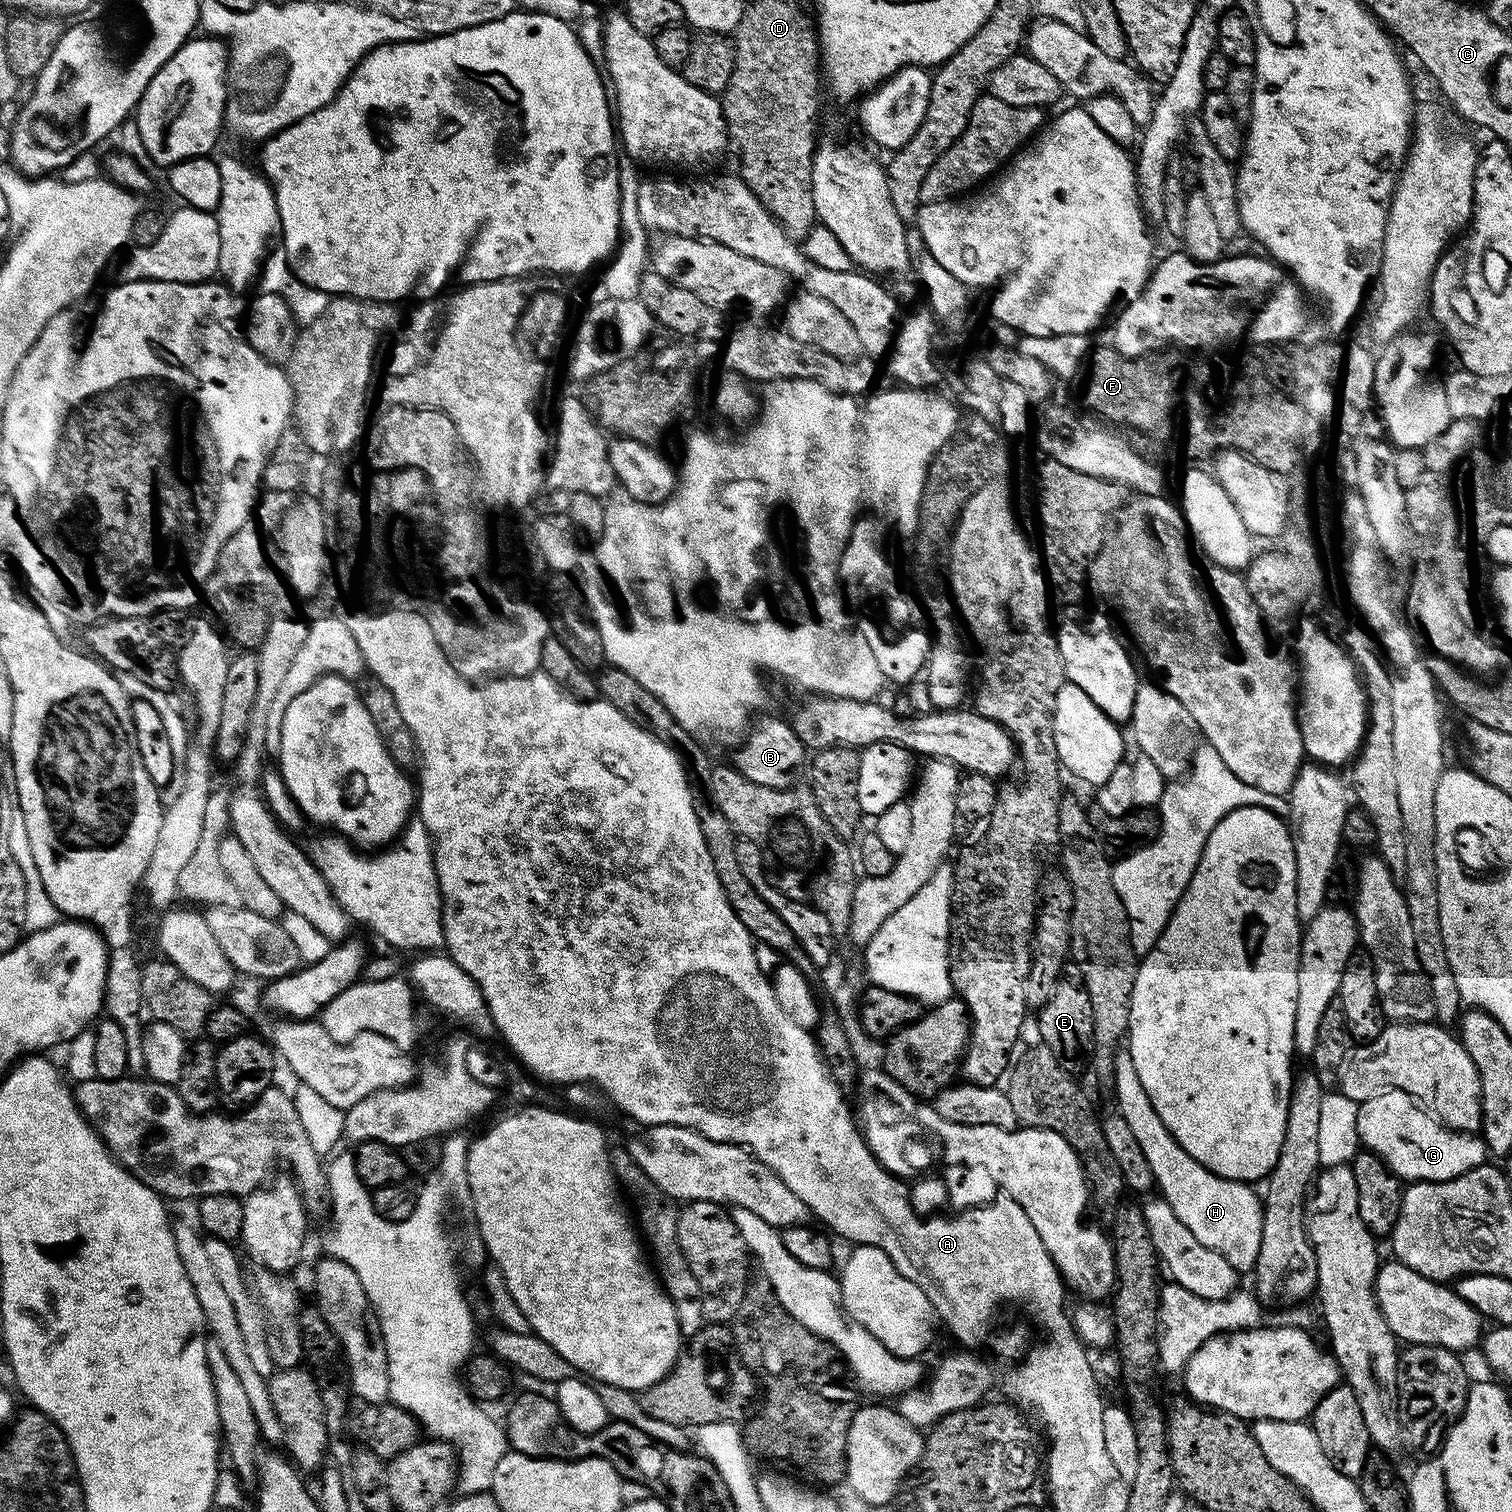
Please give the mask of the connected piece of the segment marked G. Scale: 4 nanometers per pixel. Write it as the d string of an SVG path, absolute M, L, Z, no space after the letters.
M1400 1088L1375 1092L1369 1100L1359 1101L1359 1107L1360 1144L1380 1157L1401 1181L1458 1178L1458 1174L1466 1174L1489 1159L1488 1146L1479 1135L1447 1128Z

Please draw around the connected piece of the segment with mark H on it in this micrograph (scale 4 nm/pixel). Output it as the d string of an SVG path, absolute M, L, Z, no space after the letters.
M1127 1050L1116 1053L1116 1071L1112 1073L1111 1091L1116 1091L1115 1111L1124 1119L1126 1126L1134 1133L1142 1154L1146 1154L1146 1162L1150 1162L1150 1170L1155 1187L1160 1188L1159 1195L1174 1210L1178 1222L1202 1242L1202 1246L1210 1246L1210 1250L1218 1250L1226 1262L1236 1269L1237 1273L1251 1273L1256 1267L1258 1250L1262 1246L1262 1222L1264 1206L1258 1192L1251 1183L1243 1180L1227 1180L1194 1162L1178 1142L1166 1130L1162 1118L1158 1118L1158 1110L1150 1102L1150 1094L1142 1090L1142 1082L1138 1078L1138 1070L1134 1070L1134 1062Z

